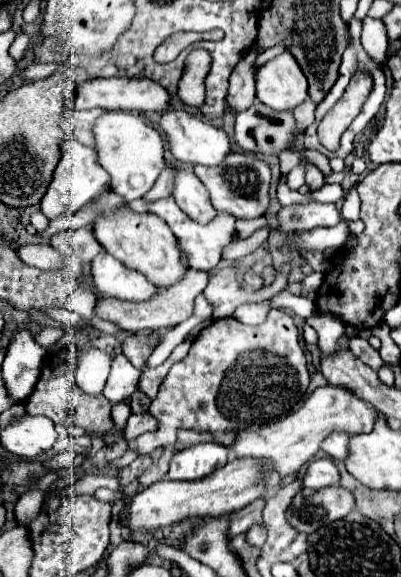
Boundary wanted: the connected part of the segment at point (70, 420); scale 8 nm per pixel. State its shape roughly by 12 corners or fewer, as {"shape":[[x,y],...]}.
{"shape":[[76,349],[42,367],[26,413],[60,429],[114,429],[110,401],[76,385]]}

